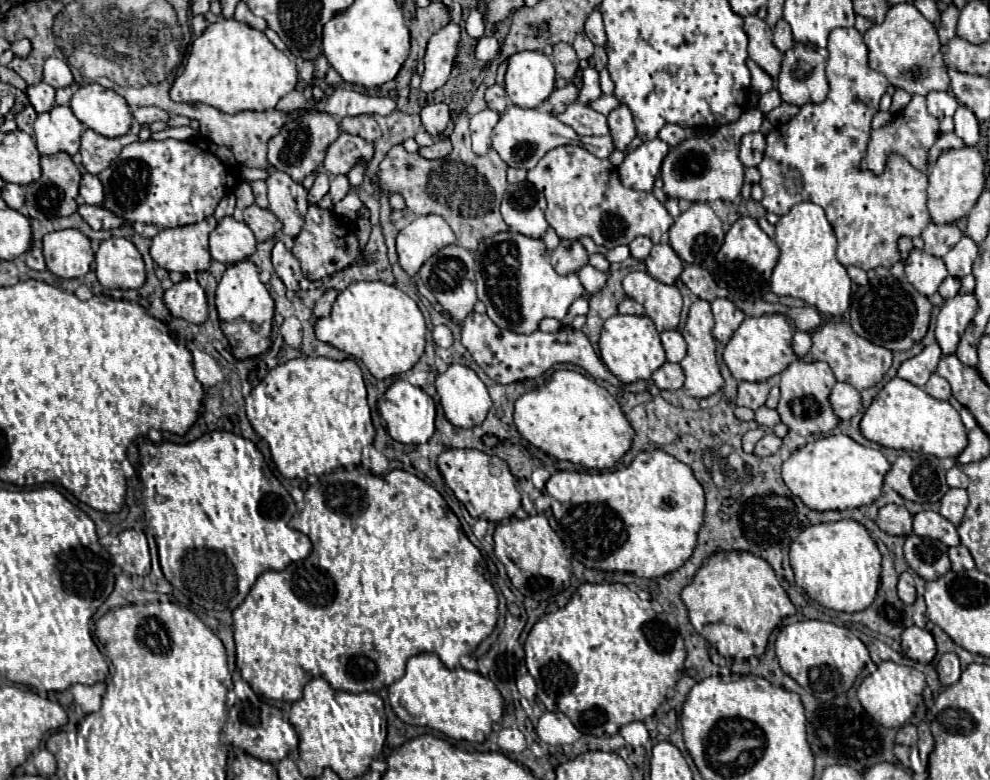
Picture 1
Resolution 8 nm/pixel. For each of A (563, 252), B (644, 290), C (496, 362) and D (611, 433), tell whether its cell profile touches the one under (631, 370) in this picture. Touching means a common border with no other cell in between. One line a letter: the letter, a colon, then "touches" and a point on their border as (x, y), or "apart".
A: apart
B: touches (654, 323)
C: touches (615, 374)
D: apart

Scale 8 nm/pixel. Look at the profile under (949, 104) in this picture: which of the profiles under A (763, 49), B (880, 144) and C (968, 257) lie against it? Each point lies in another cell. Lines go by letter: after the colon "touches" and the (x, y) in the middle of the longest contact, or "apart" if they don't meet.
A: apart
B: touches (928, 111)
C: apart

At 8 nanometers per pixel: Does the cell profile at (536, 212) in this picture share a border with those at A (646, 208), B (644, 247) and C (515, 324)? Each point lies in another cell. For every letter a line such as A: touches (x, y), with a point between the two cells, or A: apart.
A: touches (544, 198)
B: apart
C: touches (524, 234)

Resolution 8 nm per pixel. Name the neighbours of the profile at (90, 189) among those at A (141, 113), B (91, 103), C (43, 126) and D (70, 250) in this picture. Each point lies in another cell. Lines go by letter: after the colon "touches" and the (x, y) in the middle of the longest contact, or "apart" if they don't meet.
A: apart
B: apart
C: apart
D: apart

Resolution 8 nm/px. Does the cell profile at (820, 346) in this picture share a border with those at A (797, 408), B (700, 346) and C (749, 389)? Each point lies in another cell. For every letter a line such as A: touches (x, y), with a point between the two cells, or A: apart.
A: touches (826, 364)
B: apart
C: apart

